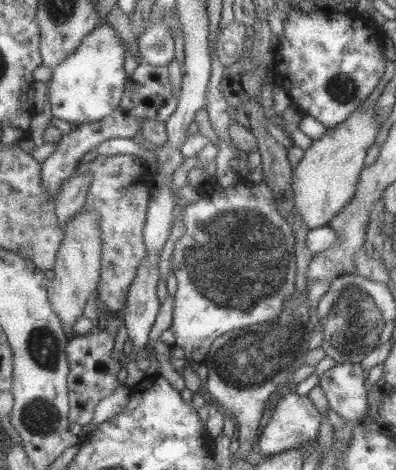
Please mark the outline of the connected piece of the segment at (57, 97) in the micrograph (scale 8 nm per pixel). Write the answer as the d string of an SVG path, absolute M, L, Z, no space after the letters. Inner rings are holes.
M107 22L97 25L85 35L77 48L52 69L47 94L51 116L77 126L101 120L111 114L119 104L124 84L129 78L124 72L125 54L123 42Z

